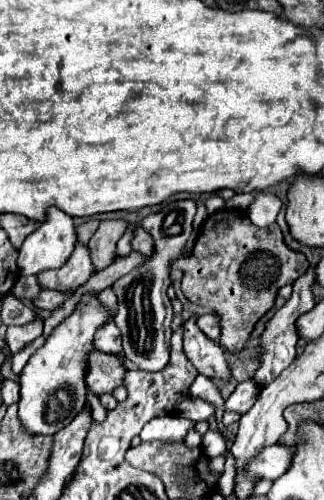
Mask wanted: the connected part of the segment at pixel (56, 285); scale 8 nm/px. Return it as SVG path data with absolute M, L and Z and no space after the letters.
M76 245L76 253L72 253L68 265L60 269L48 269L40 271L36 275L40 289L54 289L60 293L70 293L76 291L80 285L84 285L92 277L92 261L88 257L88 247L86 245Z

